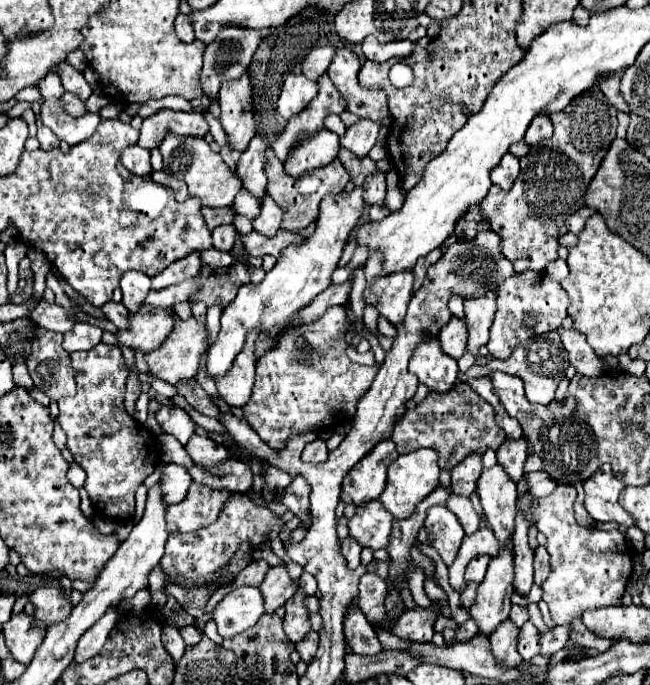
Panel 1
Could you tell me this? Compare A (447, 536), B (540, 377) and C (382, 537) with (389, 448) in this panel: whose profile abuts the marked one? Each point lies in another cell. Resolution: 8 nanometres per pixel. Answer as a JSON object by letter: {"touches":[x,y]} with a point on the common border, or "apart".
{"A":"apart","B":"apart","C":{"touches":[367,500]}}

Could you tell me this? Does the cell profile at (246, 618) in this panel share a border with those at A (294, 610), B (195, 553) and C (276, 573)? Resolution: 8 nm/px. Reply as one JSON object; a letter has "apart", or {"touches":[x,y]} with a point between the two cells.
{"A":"apart","B":"apart","C":{"touches":[263,599]}}

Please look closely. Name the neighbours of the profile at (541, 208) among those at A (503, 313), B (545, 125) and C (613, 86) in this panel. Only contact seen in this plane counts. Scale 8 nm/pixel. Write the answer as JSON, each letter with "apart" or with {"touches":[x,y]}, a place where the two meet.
{"A":{"touches":[531,271]},"B":{"touches":[546,137]},"C":{"touches":[607,100]}}

